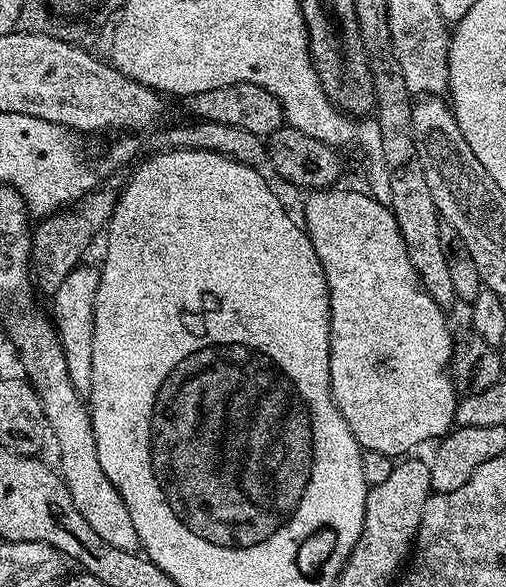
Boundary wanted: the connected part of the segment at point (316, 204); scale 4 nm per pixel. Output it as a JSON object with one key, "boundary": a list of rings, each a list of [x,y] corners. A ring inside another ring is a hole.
{"boundary":[[[326,187],[308,192],[307,202],[303,205],[302,224],[312,241],[313,249],[324,268],[325,279],[328,281],[329,307],[331,308],[331,358],[329,359],[329,375],[331,376],[332,398],[335,400],[345,423],[349,425],[359,446],[378,447],[392,459],[400,456],[398,445],[407,445],[412,441],[415,445],[423,445],[426,441],[446,437],[455,425],[455,407],[457,404],[457,390],[455,382],[451,380],[451,342],[453,329],[447,326],[447,317],[443,314],[444,306],[434,301],[430,294],[423,289],[419,281],[419,272],[411,262],[405,239],[397,227],[397,219],[391,210],[385,206],[379,197],[370,197],[367,193],[358,193],[355,189],[339,189],[340,187]],[[403,377],[440,377],[443,381],[406,381]]]}

